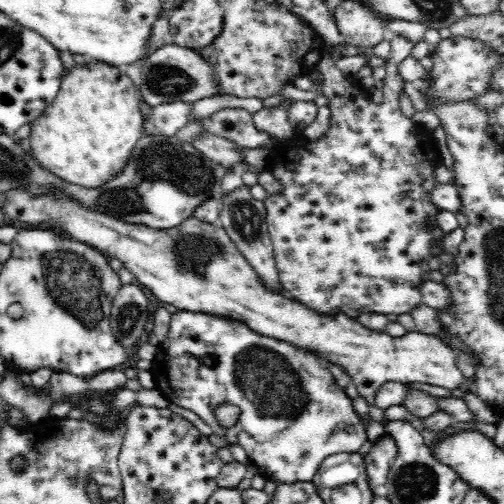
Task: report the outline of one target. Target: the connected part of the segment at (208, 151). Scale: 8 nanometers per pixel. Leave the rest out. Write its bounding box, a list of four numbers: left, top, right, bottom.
[191,131,244,170]

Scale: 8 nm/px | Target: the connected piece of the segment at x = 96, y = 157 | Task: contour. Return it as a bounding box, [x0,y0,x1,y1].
[31,61,143,188]

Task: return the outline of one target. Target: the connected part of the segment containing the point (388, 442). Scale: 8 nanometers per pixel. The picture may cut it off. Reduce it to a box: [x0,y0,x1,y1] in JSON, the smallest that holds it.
[363,435,397,490]

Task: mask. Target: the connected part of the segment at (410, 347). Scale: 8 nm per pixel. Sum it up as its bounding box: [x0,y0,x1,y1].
[1,188,466,406]

